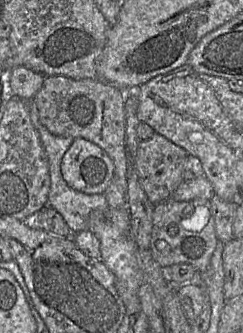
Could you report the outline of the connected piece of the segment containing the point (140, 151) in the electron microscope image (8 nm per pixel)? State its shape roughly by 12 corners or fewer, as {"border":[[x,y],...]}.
{"border":[[156,132],[139,141],[138,182],[151,203],[182,182],[186,150]]}

